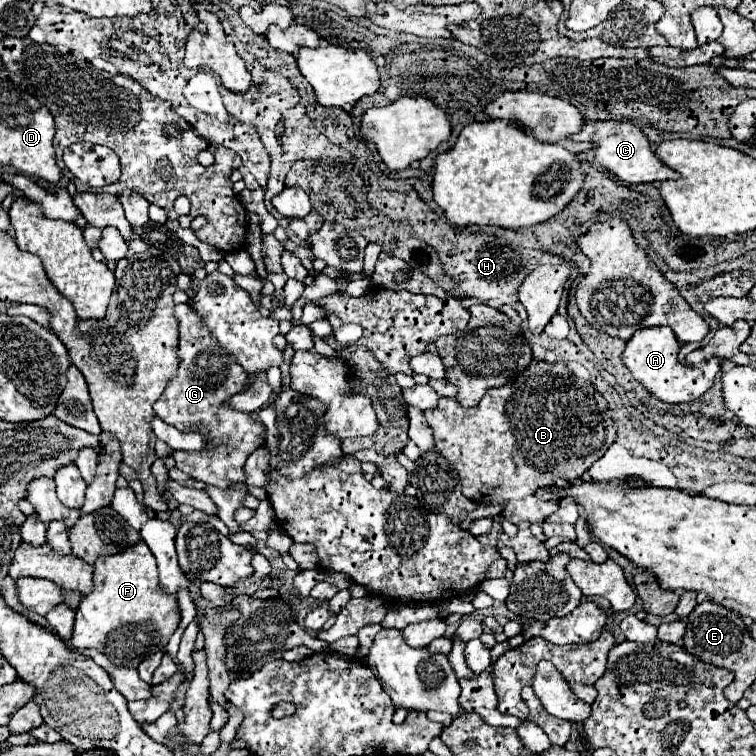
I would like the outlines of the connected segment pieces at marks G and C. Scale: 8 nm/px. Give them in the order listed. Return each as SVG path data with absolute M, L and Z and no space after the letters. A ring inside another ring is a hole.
M176 304L174 314L180 320L180 366L160 400L154 402L154 412L178 430L196 430L210 440L210 448L204 448L202 452L174 450L172 458L176 460L176 468L194 480L202 480L204 484L218 488L230 488L230 484L236 482L246 484L246 458L264 444L266 426L260 420L254 420L248 412L224 406L234 394L246 390L246 372L242 372L238 360L234 360L214 340L214 336L210 336L210 330L206 324L202 324L202 318L188 304Z
M606 120L606 122L586 122L582 132L574 134L572 140L590 140L596 142L598 146L594 148L594 156L600 166L616 174L622 182L630 184L640 184L640 182L662 182L662 180L678 180L678 172L668 168L654 152L652 144L644 136L644 132L634 126L632 122L616 122L616 120Z

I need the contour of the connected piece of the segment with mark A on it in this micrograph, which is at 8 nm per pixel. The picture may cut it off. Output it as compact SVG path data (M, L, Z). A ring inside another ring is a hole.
M670 326L640 328L638 332L634 332L630 342L626 344L622 360L630 368L632 376L638 382L642 382L660 400L670 404L692 402L712 388L718 372L722 370L722 360L710 358L708 362L702 362L700 366L686 366L678 362L678 350L680 350L680 344Z

